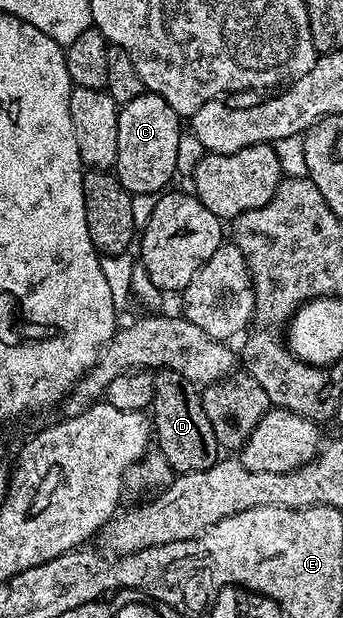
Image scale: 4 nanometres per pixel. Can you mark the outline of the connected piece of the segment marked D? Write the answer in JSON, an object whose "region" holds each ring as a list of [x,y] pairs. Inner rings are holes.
{"region":[[[160,370],[156,374],[150,407],[150,426],[154,431],[155,445],[156,442],[160,445],[157,446],[158,453],[168,461],[177,475],[202,472],[221,461],[222,451],[214,436],[214,428],[210,428],[210,420],[206,420],[200,390],[178,372]]]}

